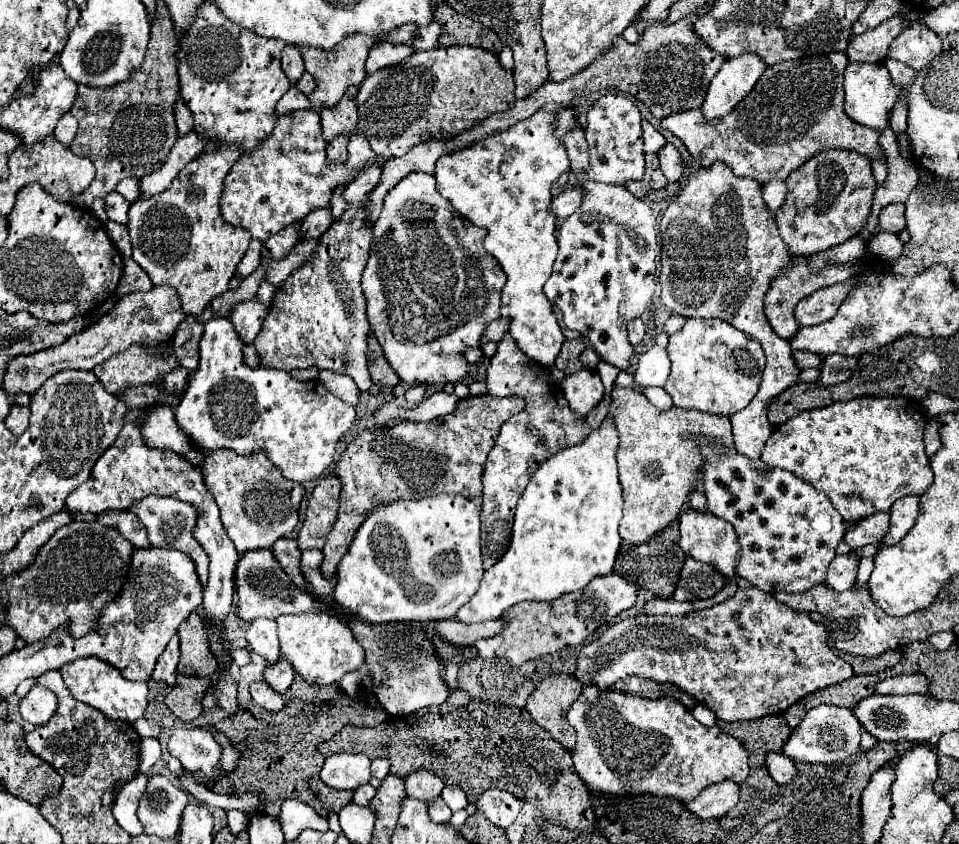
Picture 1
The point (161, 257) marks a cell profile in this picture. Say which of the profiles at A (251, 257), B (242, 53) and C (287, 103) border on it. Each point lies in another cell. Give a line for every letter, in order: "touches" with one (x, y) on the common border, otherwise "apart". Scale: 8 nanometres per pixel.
A: touches (242, 257)
B: touches (233, 144)
C: apart

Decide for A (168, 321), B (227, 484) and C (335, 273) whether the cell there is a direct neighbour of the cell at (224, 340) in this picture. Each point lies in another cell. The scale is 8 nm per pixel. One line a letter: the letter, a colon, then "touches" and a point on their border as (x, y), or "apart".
A: apart
B: touches (255, 454)
C: touches (275, 368)

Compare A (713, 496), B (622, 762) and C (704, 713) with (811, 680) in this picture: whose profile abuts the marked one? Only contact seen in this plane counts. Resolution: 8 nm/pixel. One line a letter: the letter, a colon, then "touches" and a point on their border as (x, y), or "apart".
A: touches (762, 590)
B: touches (596, 687)
C: touches (709, 708)

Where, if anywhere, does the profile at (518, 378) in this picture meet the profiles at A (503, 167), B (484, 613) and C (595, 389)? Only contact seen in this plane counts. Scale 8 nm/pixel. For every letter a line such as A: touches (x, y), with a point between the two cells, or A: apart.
A: touches (523, 352)
B: touches (524, 490)
C: touches (568, 404)

